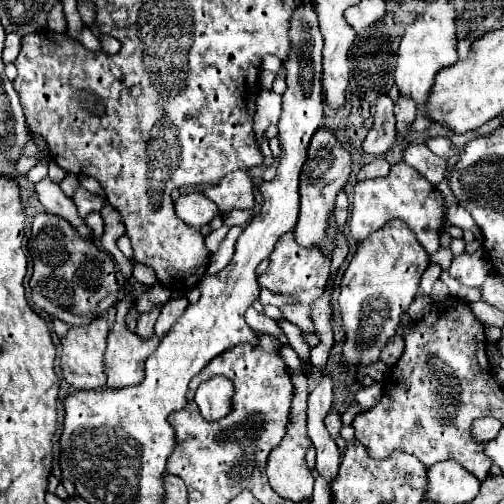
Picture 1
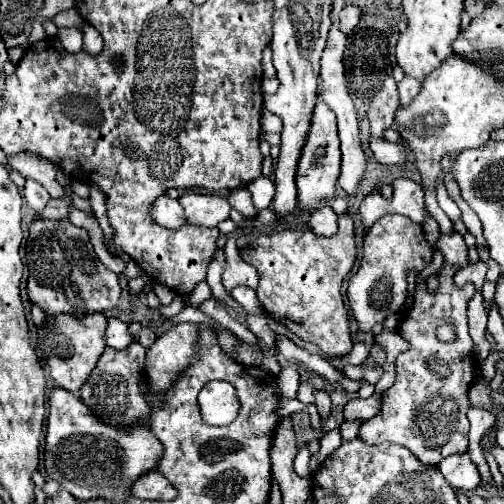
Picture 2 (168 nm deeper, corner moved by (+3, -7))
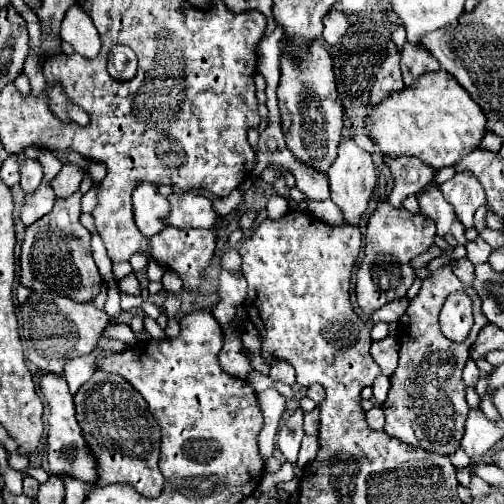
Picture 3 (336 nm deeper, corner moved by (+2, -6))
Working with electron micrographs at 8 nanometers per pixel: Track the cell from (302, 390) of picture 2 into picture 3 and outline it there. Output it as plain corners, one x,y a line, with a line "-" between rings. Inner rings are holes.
315,408
313,412
307,412
305,414
305,434
317,434
317,428
319,428
319,410

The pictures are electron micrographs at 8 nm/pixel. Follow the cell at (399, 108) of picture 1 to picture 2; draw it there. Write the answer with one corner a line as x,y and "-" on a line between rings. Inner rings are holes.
402,79
398,83
398,91
400,91
400,105
406,105
406,103
412,103
412,99
418,95
420,91
420,83
412,83
412,79

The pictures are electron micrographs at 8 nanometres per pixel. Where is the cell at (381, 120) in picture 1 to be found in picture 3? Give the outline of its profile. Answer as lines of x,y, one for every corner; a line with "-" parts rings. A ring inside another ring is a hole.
389,40
387,56
385,56
379,72
375,74
375,82
371,86
369,106
377,106
391,92
403,90
403,78
401,78
401,70
399,70
399,60
401,60
401,54
399,54
395,42

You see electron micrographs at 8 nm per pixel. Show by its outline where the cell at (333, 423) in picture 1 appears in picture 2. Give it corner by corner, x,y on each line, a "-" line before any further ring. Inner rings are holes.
320,387
316,389
316,407
318,407
318,413
320,413
322,419
328,419
330,417
330,397

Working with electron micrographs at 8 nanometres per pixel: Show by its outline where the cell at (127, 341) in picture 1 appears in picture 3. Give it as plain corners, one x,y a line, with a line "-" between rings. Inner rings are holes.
95,370
91,380
85,382
75,396
75,418
83,430
83,438
97,462
97,482
87,486
85,496
95,486
125,482
135,486
143,496
155,498
163,488
163,474
157,466
161,428
149,412
143,396
121,376

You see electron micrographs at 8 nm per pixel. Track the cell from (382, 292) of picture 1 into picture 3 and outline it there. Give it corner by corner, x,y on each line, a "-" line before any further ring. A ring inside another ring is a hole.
379,202
377,210
371,214
365,232
365,256
357,270
357,302
371,314
383,304
407,294
415,280
415,270
411,268
411,258
429,250
435,240
433,220
423,214
411,214
405,208
393,208
389,202

